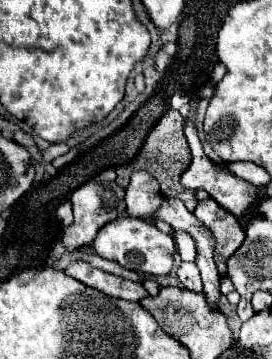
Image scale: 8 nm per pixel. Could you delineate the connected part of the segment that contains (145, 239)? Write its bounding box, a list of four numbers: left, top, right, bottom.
[92,218,174,276]

